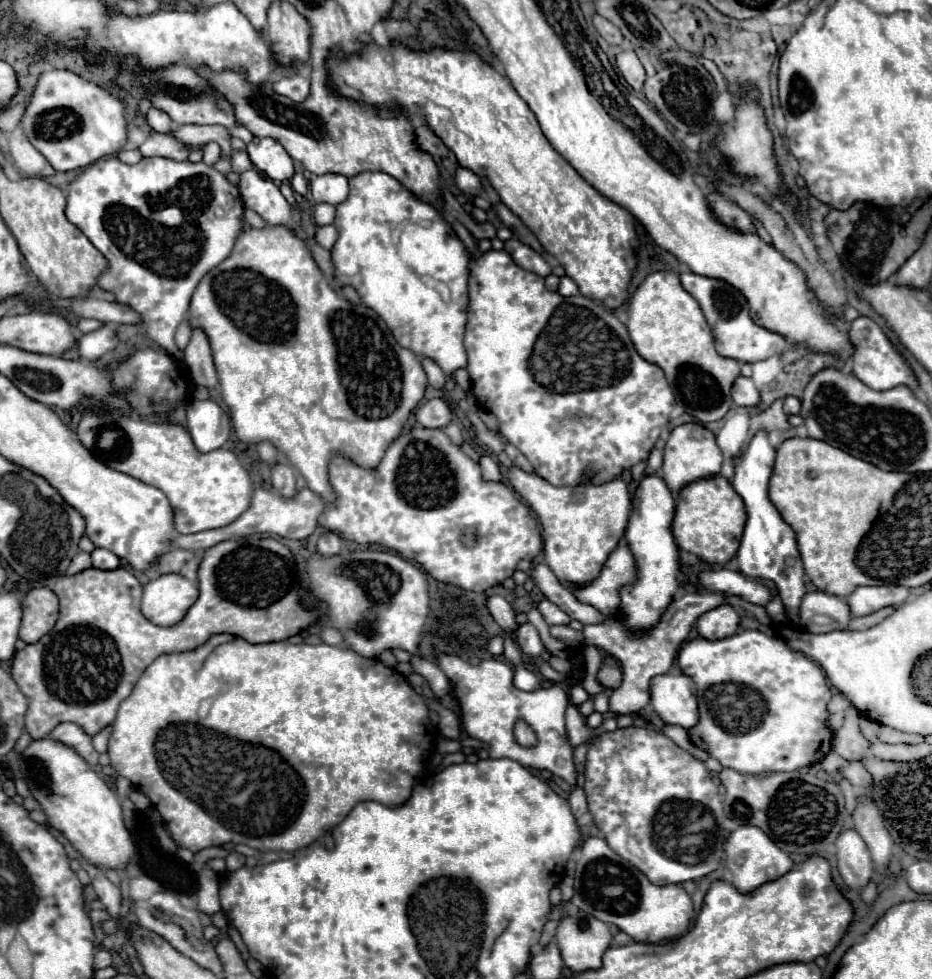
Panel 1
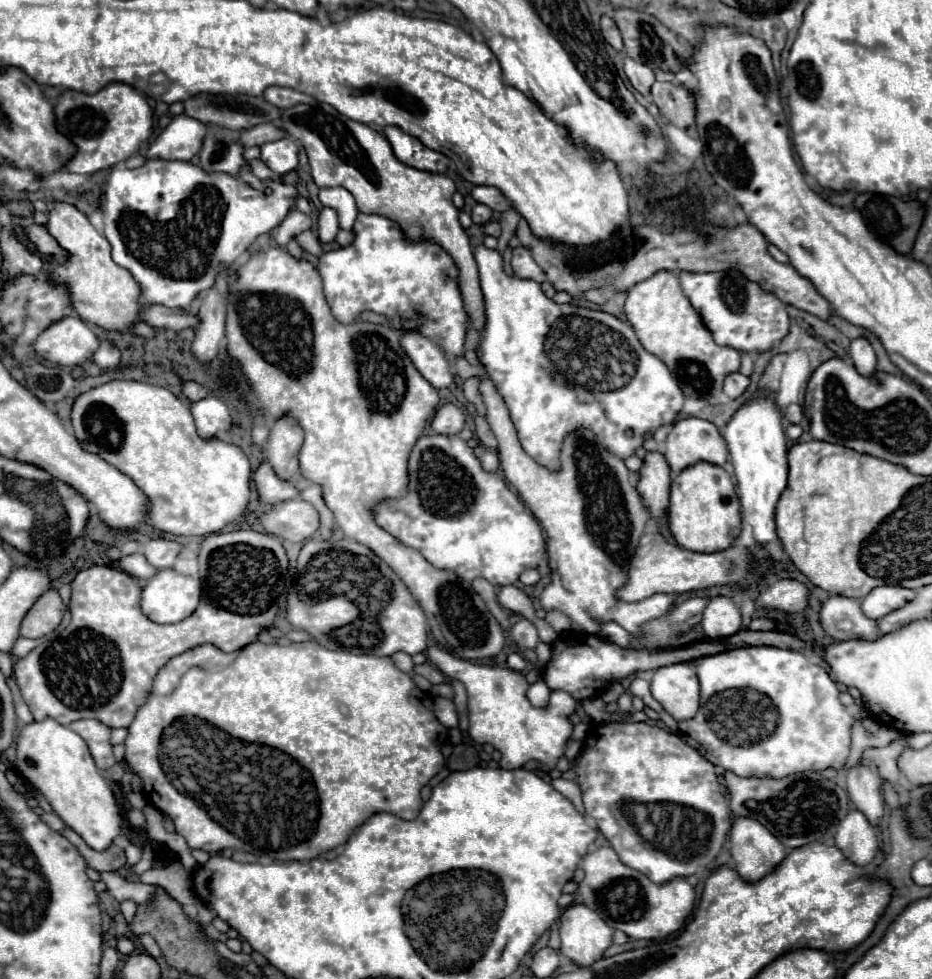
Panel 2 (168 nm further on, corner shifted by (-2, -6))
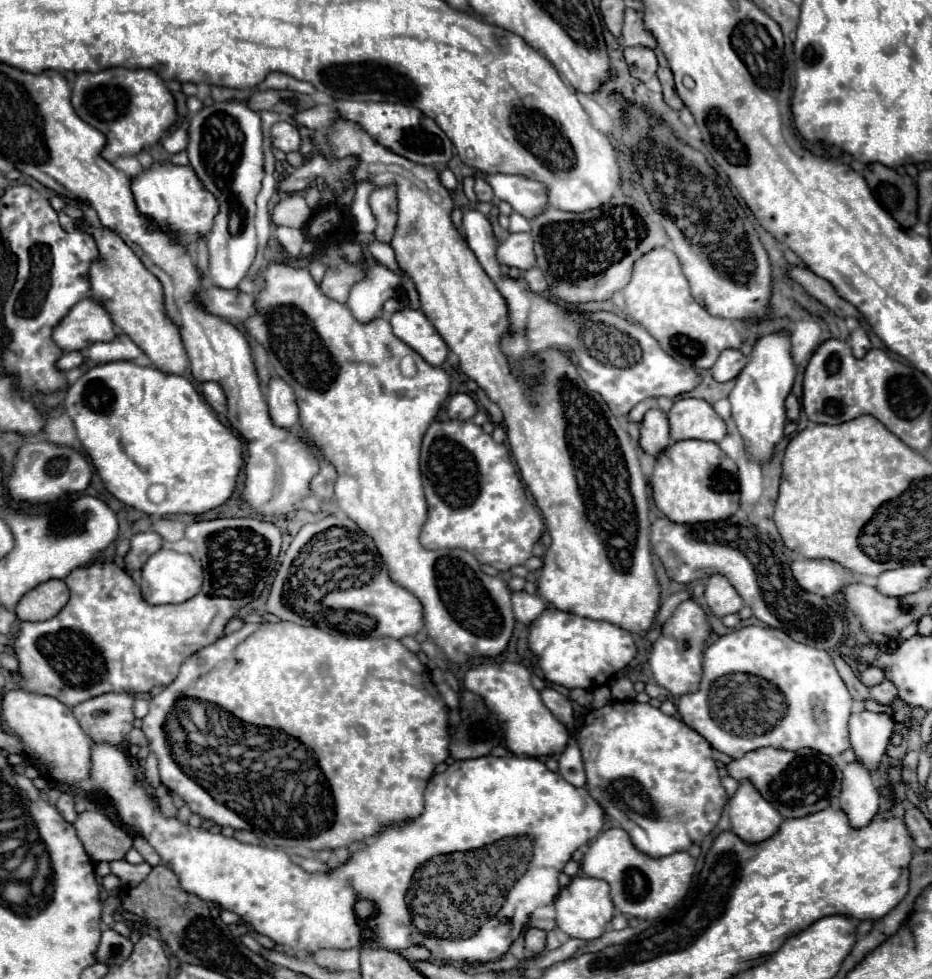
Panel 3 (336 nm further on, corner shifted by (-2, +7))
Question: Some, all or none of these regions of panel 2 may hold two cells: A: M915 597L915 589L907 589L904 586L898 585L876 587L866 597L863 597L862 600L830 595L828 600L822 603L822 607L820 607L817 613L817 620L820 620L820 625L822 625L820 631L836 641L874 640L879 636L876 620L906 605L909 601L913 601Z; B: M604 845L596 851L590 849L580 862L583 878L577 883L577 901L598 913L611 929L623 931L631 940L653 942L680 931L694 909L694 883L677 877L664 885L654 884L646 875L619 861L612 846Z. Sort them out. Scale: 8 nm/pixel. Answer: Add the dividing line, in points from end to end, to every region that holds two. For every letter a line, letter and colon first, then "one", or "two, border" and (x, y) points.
A: two, border (860, 600), (860, 610), (866, 616), (875, 620)
B: one

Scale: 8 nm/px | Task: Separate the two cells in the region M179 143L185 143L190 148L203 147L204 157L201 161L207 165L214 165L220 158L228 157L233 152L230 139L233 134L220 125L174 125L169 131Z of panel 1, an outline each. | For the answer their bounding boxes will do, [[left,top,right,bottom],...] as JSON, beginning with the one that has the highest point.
[[169,125,233,157],[201,142,223,165]]

